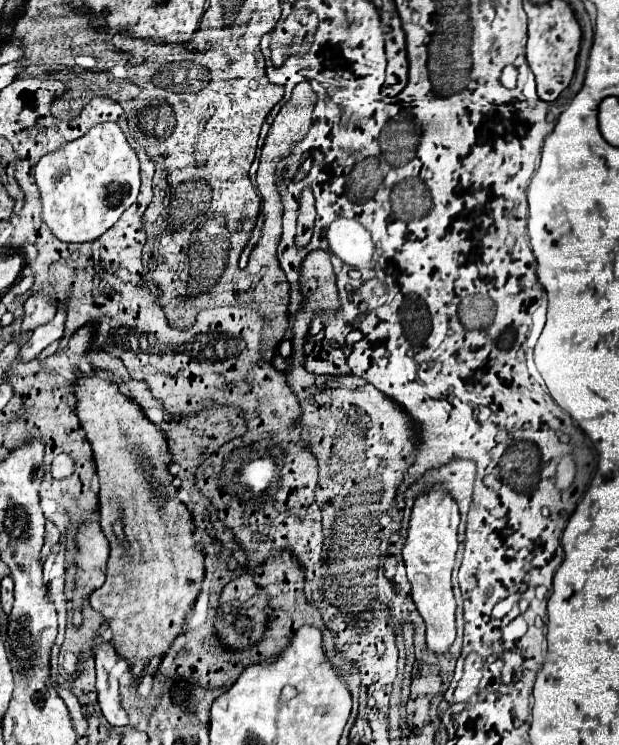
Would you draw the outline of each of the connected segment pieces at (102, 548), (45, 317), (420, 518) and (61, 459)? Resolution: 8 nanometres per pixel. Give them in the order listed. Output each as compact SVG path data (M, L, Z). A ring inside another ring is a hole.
M95 517L91 523L79 529L77 535L77 591L73 597L75 603L75 617L73 623L81 623L81 601L95 589L99 589L105 581L103 567L109 557L109 541L105 539L101 527L99 527L99 517Z
M35 295L35 297L29 297L23 305L25 313L23 313L23 321L21 321L21 335L29 335L33 333L33 329L37 329L39 325L45 325L49 323L53 317L55 317L55 305L43 297L43 295Z
M433 489L415 499L409 533L403 547L407 579L411 583L413 603L427 625L427 647L435 655L443 655L455 641L455 597L451 589L451 569L457 553L457 503L443 489Z
M65 453L57 455L57 457L53 459L53 463L51 463L51 475L53 475L55 479L65 479L65 477L69 477L71 473L73 473L73 459L71 459L69 455L65 455Z

